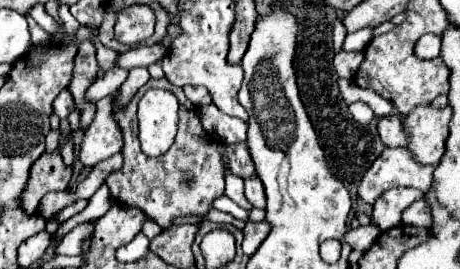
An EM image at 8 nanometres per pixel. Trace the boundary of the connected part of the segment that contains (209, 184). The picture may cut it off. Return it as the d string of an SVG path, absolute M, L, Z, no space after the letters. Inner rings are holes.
M150 78L126 106L118 104L120 92L114 92L112 96L114 96L112 116L124 136L124 148L122 148L124 166L106 178L106 186L110 188L110 194L116 202L132 206L132 208L140 208L150 220L154 220L164 230L172 228L176 218L206 216L212 210L212 202L224 194L226 168L232 174L238 174L242 178L256 176L256 168L250 158L246 140L238 142L238 144L224 144L224 142L216 142L214 138L210 138L208 132L200 124L196 106L184 96L182 88L176 88L174 84L170 84L168 78L160 78L160 80ZM156 86L168 88L180 100L180 124L178 124L178 134L176 134L172 148L158 158L148 158L140 150L140 142L138 142L136 104L146 90L156 88Z

